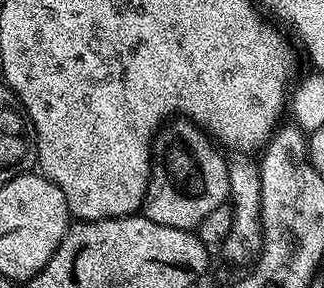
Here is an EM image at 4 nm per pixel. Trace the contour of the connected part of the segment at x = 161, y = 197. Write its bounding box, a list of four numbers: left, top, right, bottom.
[141,117,231,231]

